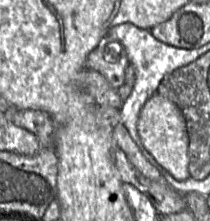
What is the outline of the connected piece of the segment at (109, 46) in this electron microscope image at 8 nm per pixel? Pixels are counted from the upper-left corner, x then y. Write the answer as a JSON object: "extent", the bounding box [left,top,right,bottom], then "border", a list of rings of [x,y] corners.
{"extent":[85,36,129,89],"border":[[[105,36],[87,56],[85,69],[99,72],[109,84],[118,89],[125,84],[125,70],[129,66],[127,53],[115,37]]]}

